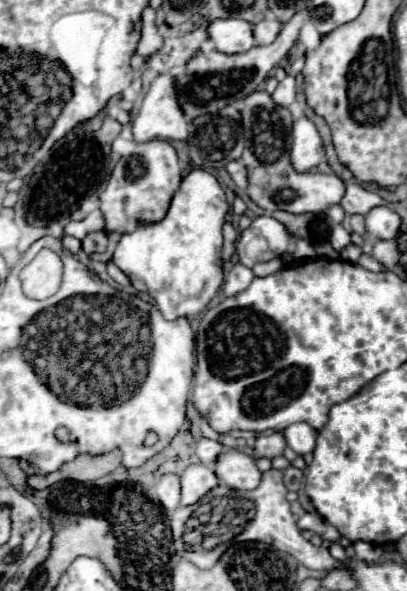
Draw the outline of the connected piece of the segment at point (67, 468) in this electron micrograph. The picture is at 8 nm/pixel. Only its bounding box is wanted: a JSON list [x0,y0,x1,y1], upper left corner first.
[28,450,122,490]

